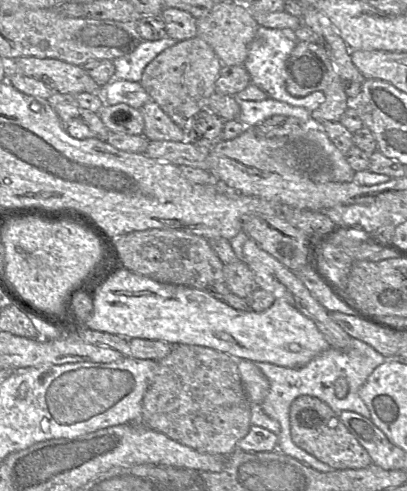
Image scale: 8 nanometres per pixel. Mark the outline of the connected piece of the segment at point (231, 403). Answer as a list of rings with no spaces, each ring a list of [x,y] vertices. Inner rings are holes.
[[[173,345],[170,354],[158,361],[156,375],[143,397],[140,424],[199,452],[232,453],[251,428],[251,402],[242,385],[238,360],[208,347]]]

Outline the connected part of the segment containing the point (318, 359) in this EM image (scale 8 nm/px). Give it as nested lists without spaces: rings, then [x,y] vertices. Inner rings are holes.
[[[353,337],[350,339],[350,349],[348,351],[341,351],[330,347],[300,368],[288,368],[269,362],[254,362],[265,374],[270,383],[269,392],[261,403],[261,407],[268,416],[277,420],[280,424],[278,446],[277,449],[273,451],[280,451],[292,456],[320,472],[334,471],[335,469],[333,467],[321,462],[293,442],[289,420],[290,406],[297,397],[309,395],[317,397],[327,403],[338,415],[342,411],[348,410],[370,419],[370,411],[359,396],[359,389],[366,382],[374,369],[384,362],[386,362],[386,357],[370,345]],[[341,377],[345,378],[348,383],[348,394],[344,399],[339,399],[335,395],[335,382]]]

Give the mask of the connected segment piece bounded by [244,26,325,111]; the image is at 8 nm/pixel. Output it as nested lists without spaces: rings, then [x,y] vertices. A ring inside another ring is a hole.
[[[259,26],[257,33],[248,49],[248,56],[244,66],[251,76],[252,84],[264,90],[269,98],[285,102],[292,106],[304,107],[311,111],[325,101],[321,91],[315,91],[305,97],[292,96],[286,89],[286,61],[295,48],[297,40],[294,35],[274,28]]]

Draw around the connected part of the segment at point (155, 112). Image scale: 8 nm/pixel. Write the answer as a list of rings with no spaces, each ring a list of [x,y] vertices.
[[[153,100],[140,109],[144,118],[143,136],[149,141],[175,141],[187,139],[186,132],[177,125]]]

